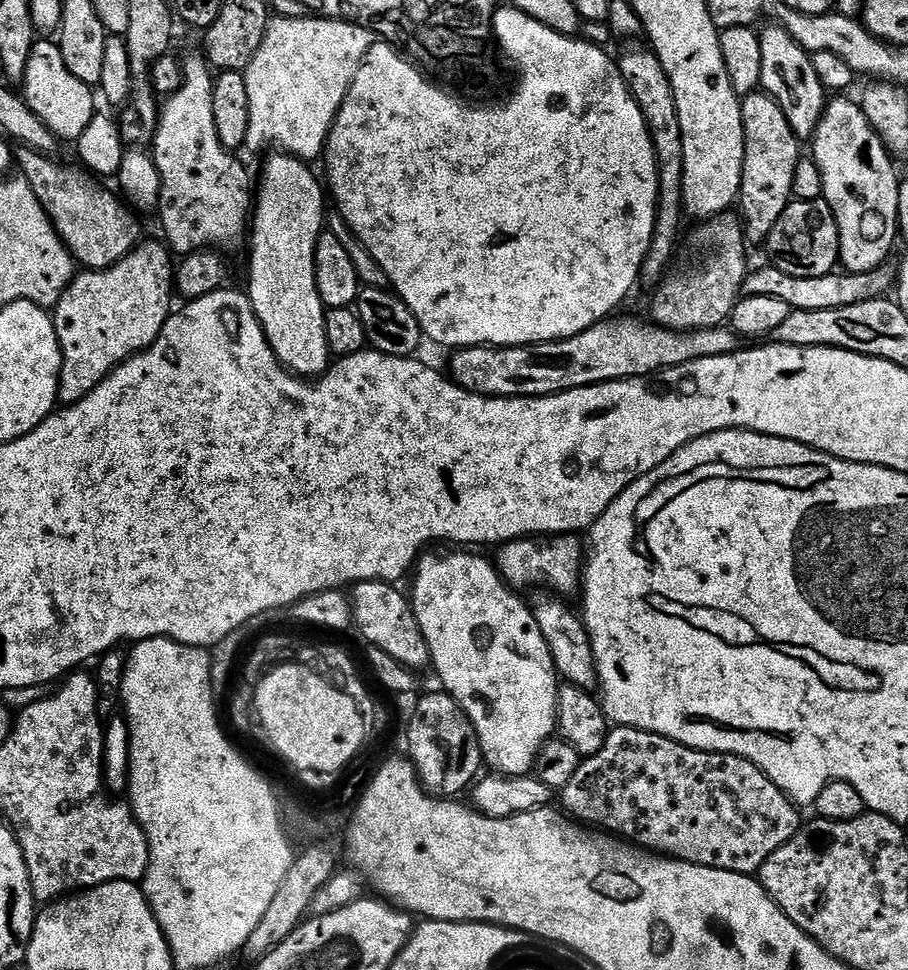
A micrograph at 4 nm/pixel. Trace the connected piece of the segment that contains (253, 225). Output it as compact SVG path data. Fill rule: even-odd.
M272 154L268 161L264 164L264 173L261 174L260 180L258 176L258 195L254 200L254 215L250 220L250 240L252 236L252 273L248 276L248 285L246 291L250 302L254 306L254 314L258 318L258 322L264 327L266 338L270 342L270 346L274 350L274 354L280 359L281 364L288 369L289 372L301 378L319 378L328 371L333 363L334 357L332 351L328 348L328 338L326 336L326 318L324 303L318 294L318 286L316 285L316 247L318 246L318 238L321 232L326 228L326 207L324 208L324 196L326 200L326 192L316 181L316 176L311 172L309 165L305 161L300 160L297 156L287 154Z

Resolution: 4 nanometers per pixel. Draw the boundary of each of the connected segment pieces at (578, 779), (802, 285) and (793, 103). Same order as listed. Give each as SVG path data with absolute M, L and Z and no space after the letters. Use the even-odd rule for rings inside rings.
M616 726L611 729L606 738L606 746L598 750L598 754L583 757L578 766L578 771L570 782L562 790L564 796L563 811L577 822L583 822L588 826L595 826L609 834L615 834L631 843L639 844L642 848L647 848L649 852L669 857L682 862L690 862L698 866L707 868L717 868L727 872L737 872L743 876L759 873L760 867L774 854L774 850L781 848L790 838L794 838L802 827L800 820L801 809L792 803L792 799L782 791L758 766L754 766L746 758L736 756L732 752L703 752L697 748L691 748L685 744L674 742L668 736L663 736L657 732L647 732L641 728L630 728L627 726Z
M765 266L753 271L744 279L744 296L765 296L766 298L782 298L782 302L789 304L794 310L834 310L838 306L850 306L867 300L878 300L889 291L890 276L887 271L877 270L866 274L841 274L832 271L822 278L794 278L782 270Z
M772 22L769 28L761 27L759 34L762 42L760 88L780 103L782 114L786 114L786 122L790 122L790 130L794 130L797 140L811 141L826 103L826 89L818 78L818 70L814 70L812 57L779 23Z

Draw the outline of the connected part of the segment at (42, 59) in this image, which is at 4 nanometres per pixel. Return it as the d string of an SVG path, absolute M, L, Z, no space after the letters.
M48 38L37 39L34 50L30 50L30 58L26 62L26 74L22 81L22 97L30 110L41 119L61 141L75 142L79 140L82 130L90 126L93 116L98 111L96 100L92 97L93 89L89 85L78 82L74 74L70 74L66 61L62 59L59 43L52 44Z

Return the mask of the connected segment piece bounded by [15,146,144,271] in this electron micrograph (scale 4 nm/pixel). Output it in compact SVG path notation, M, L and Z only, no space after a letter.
M19 147L15 153L16 164L22 170L23 179L27 181L31 189L34 190L35 196L42 202L43 208L52 219L56 232L63 238L68 251L71 252L73 259L79 265L91 271L108 268L132 252L141 243L144 234L142 234L142 224L136 218L138 217L137 213L132 211L118 196L117 199L108 189L98 184L95 185L92 182L93 177L87 171L79 170L79 173L56 161L55 157L30 147Z

